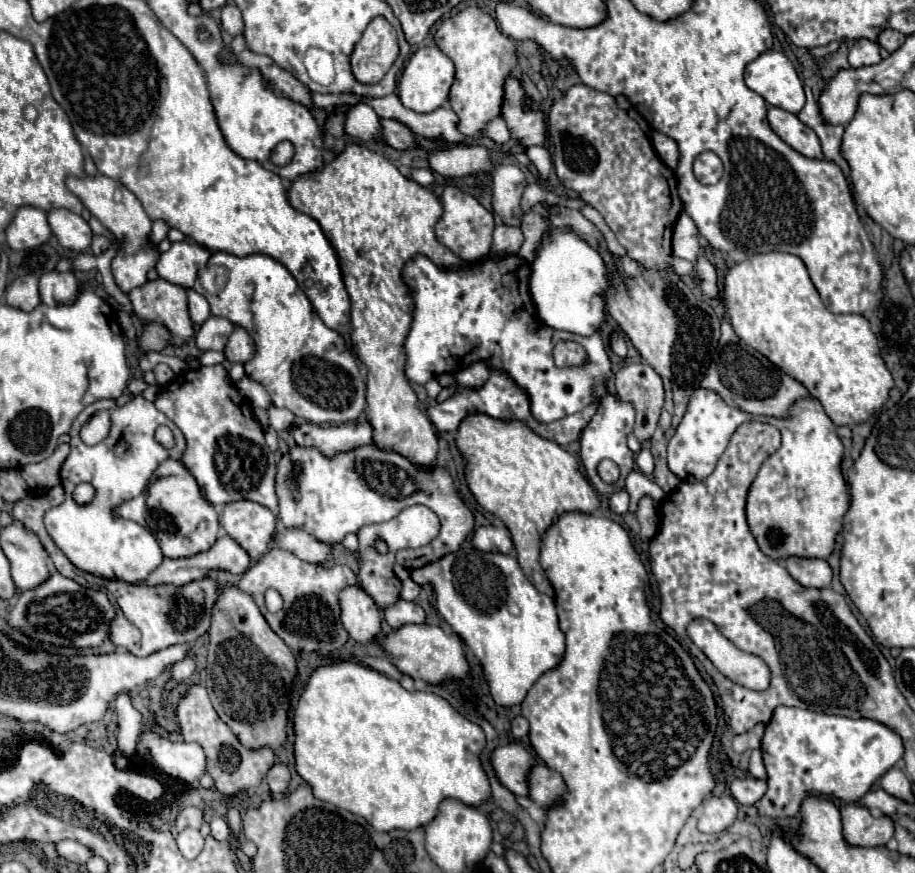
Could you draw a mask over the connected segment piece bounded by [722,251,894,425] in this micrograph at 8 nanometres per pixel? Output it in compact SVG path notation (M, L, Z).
M760 253L752 255L742 263L736 263L726 269L722 305L726 317L734 327L734 333L760 351L768 361L772 361L780 371L802 383L812 397L816 397L826 415L834 425L852 425L866 421L878 407L888 399L888 391L894 385L894 379L886 365L882 363L876 335L870 329L870 323L862 315L834 315L830 313L816 287L812 285L806 265L800 257L790 253Z

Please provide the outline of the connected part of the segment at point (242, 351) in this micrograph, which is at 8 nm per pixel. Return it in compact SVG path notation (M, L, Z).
M236 327L234 333L230 335L226 347L224 347L224 355L230 363L246 363L254 357L254 341L252 337L242 329Z

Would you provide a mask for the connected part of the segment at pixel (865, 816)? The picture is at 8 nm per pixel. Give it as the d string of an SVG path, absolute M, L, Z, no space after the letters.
M844 805L840 813L844 823L844 839L852 847L880 847L894 835L890 819L884 815L874 819L866 807Z

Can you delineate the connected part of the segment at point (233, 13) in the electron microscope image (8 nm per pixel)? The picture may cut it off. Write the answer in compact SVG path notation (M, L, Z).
M224 5L222 7L222 27L228 31L232 37L244 33L244 23L242 23L242 13L238 11L236 5Z

